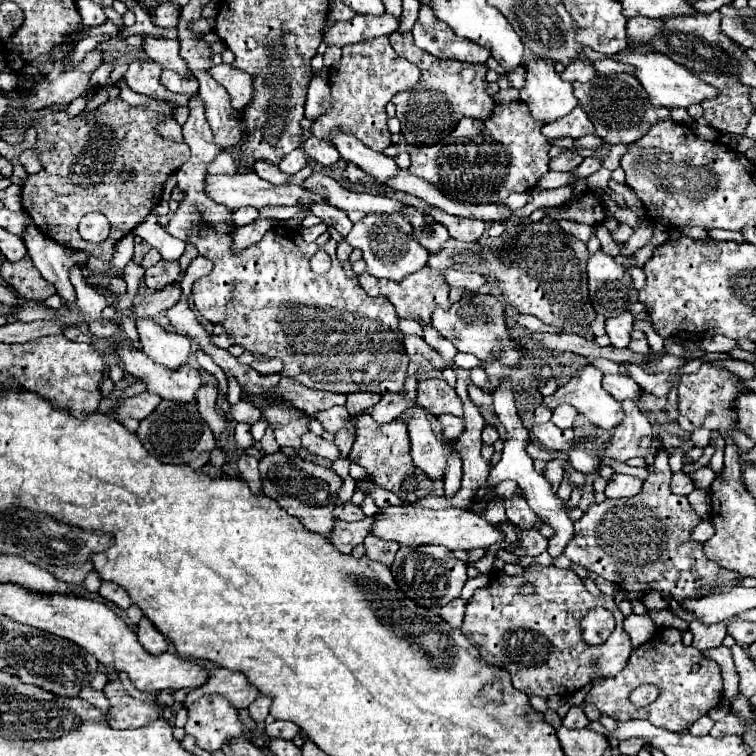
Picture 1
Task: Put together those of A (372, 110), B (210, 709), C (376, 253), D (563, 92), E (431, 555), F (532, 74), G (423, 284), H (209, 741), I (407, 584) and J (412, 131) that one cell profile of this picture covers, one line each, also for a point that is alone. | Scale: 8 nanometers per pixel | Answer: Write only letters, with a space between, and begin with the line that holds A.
A
B H
C
D F
E I
G
J

